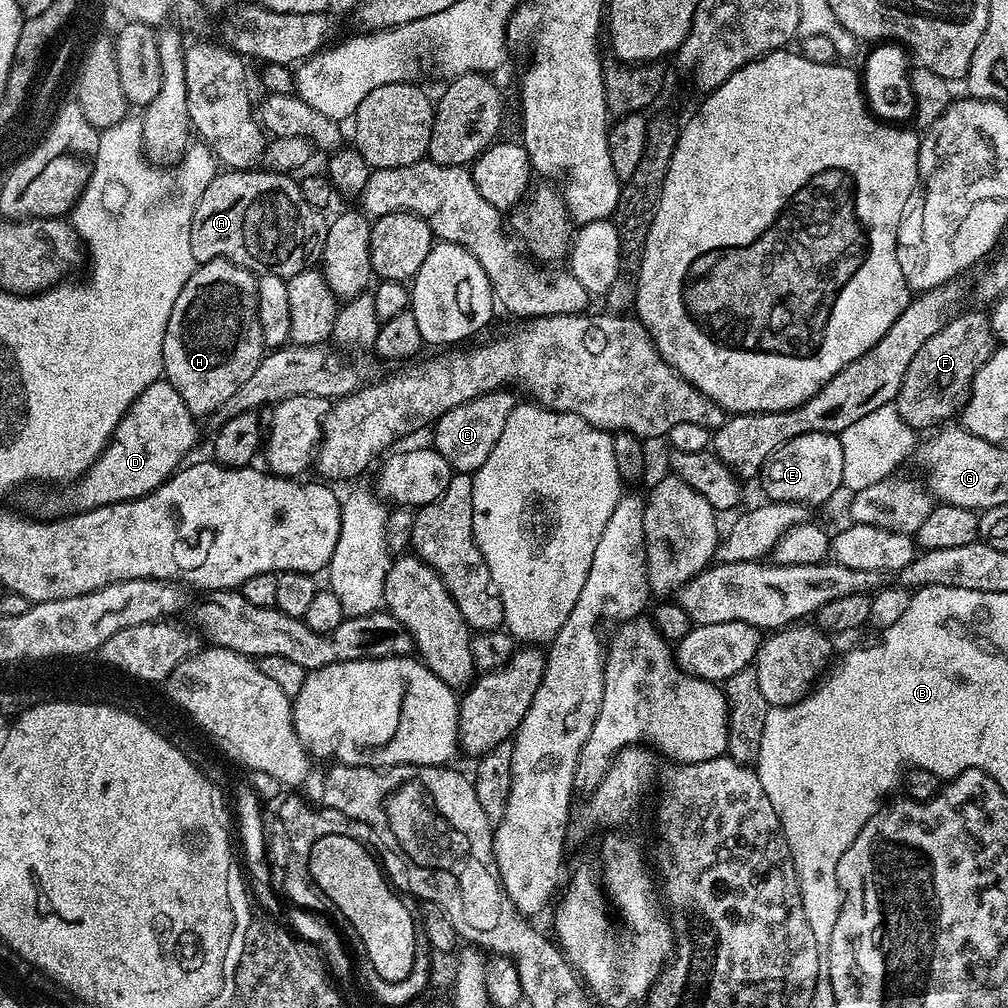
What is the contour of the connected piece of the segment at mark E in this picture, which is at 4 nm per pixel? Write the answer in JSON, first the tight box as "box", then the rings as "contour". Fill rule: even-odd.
{"box":[758,432,844,506],"contour":[[[803,432],[801,436],[787,440],[768,457],[758,473],[759,480],[769,501],[781,500],[805,506],[826,503],[836,491],[841,491],[844,482],[839,435],[831,432]]]}

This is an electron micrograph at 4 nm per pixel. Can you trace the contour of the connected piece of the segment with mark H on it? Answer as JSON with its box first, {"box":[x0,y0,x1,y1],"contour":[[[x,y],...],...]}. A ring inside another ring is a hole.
{"box":[162,260,266,418],"contour":[[[205,260],[190,274],[186,286],[170,310],[170,322],[166,322],[166,334],[162,342],[164,359],[163,379],[178,390],[182,402],[192,415],[203,418],[207,412],[219,413],[220,407],[250,379],[264,361],[266,349],[262,342],[262,326],[258,326],[258,302],[256,301],[257,277],[252,268],[243,268],[232,260]]]}

